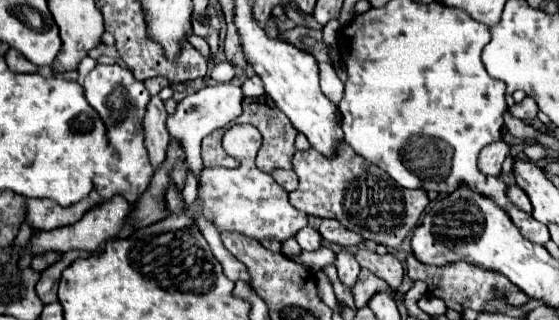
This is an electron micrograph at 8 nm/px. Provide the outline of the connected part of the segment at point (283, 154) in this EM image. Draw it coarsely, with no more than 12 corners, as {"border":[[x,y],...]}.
{"border":[[268,96],[246,98],[232,124],[252,124],[264,142],[256,166],[292,170],[298,130]]}

